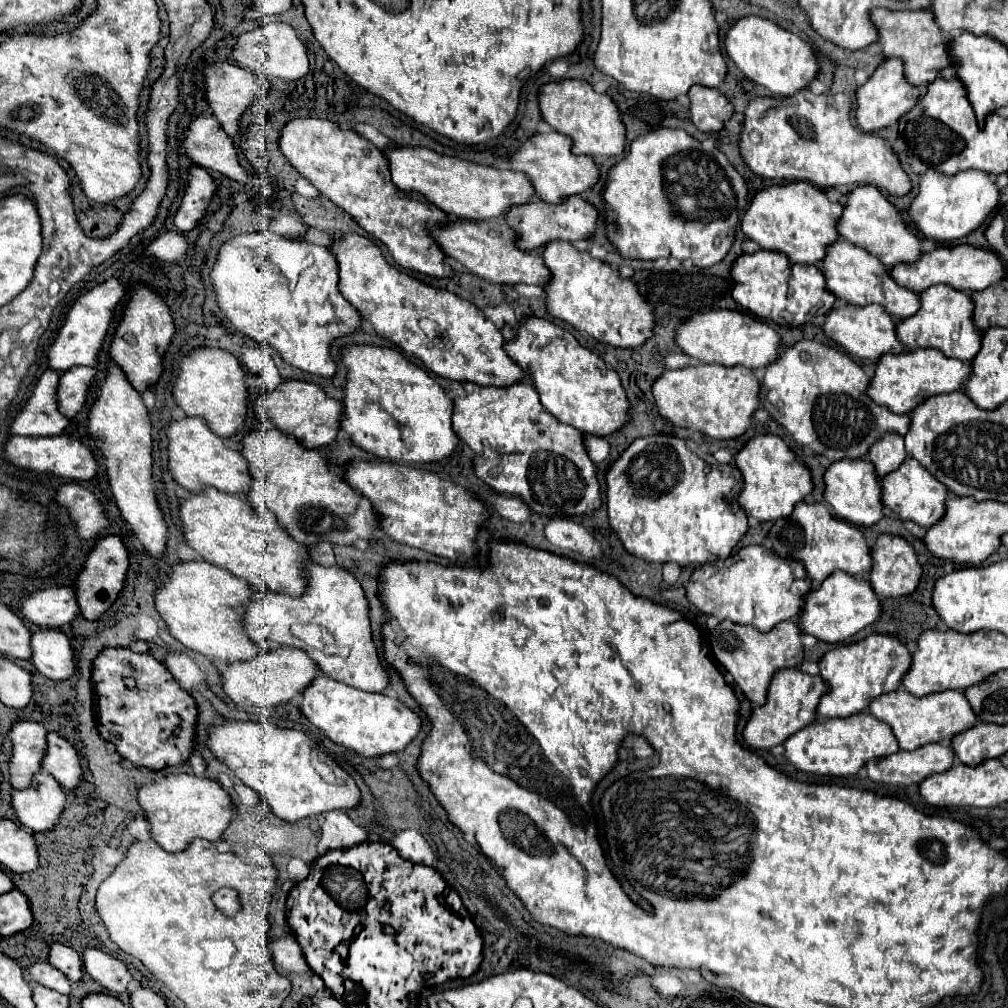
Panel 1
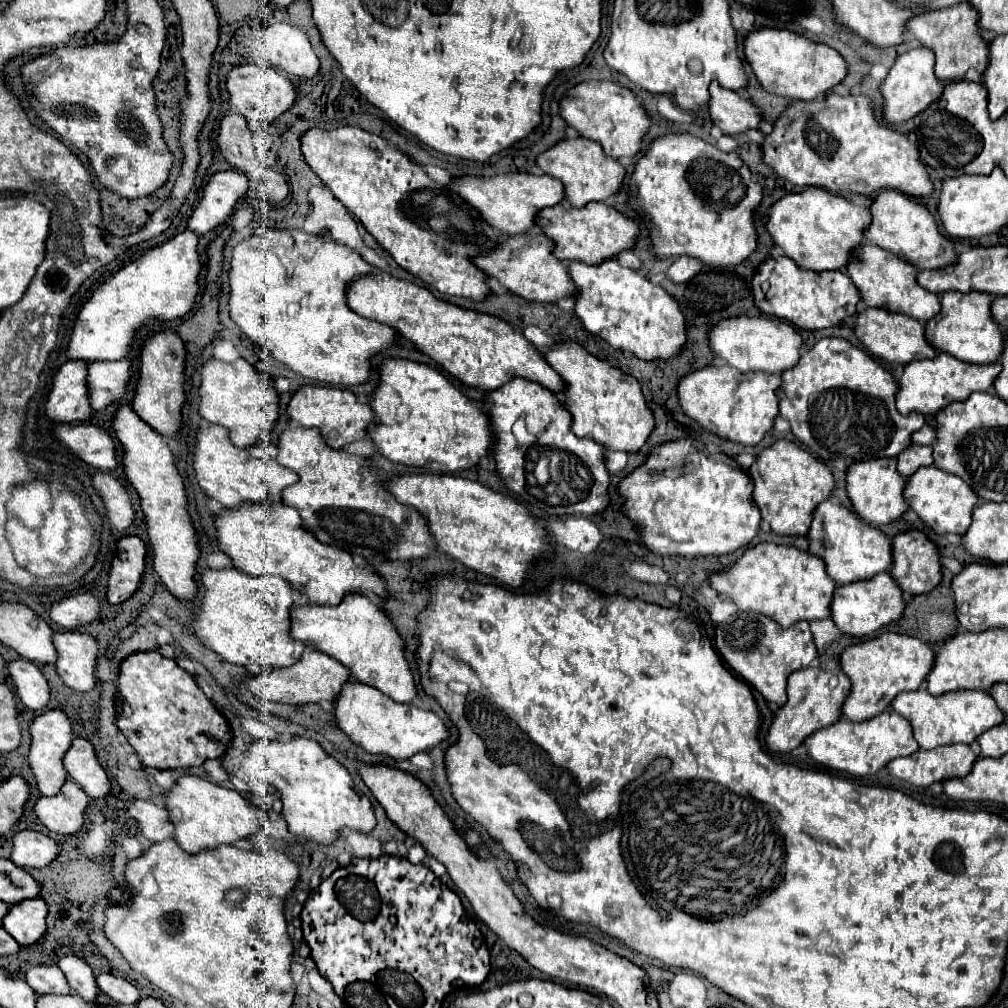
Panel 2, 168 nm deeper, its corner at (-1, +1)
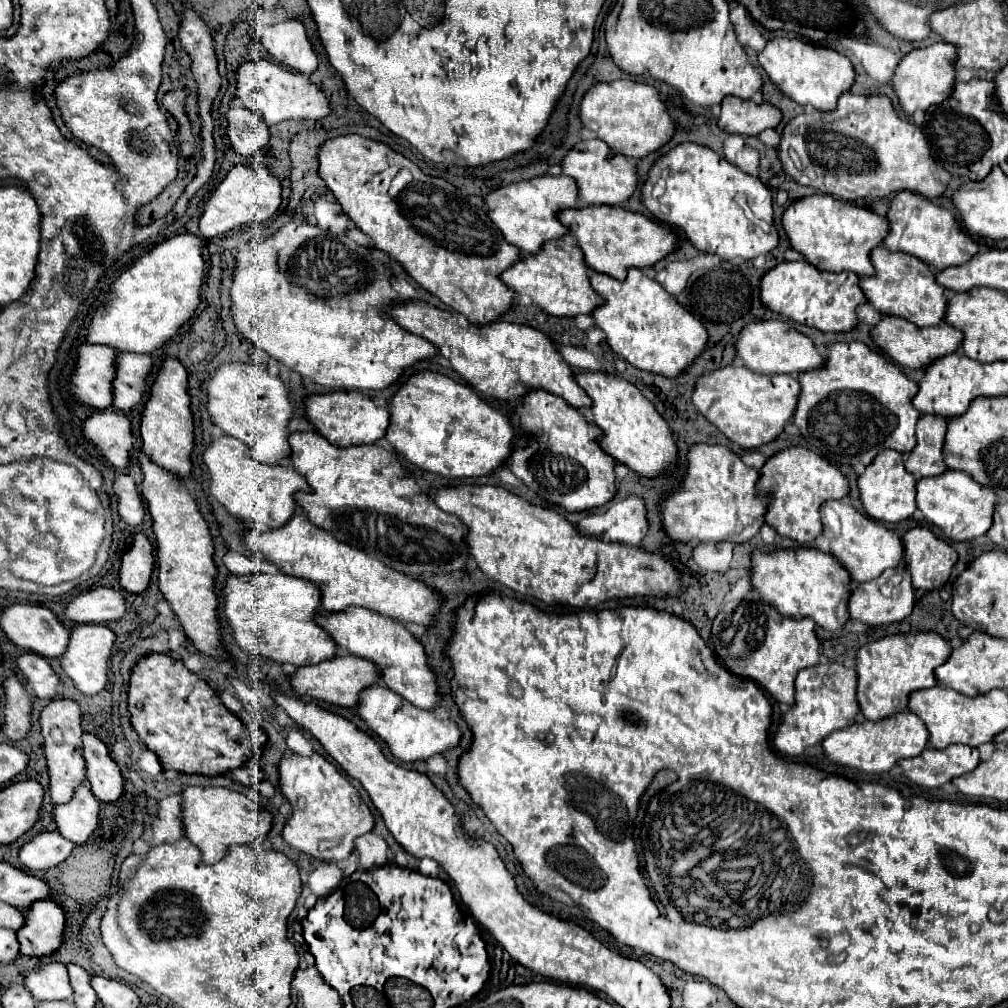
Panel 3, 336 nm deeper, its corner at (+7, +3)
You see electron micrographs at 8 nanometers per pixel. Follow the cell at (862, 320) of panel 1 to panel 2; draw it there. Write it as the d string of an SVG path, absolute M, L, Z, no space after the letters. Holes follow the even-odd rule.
M866 308L864 312L858 312L854 336L866 346L870 356L890 364L908 364L912 360L934 358L936 354L936 350L924 340L924 324L920 324L910 316L890 312L884 308Z

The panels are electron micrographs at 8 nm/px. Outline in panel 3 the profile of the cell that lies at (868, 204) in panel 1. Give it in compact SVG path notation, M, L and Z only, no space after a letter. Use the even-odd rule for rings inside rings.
M898 192L890 204L888 212L890 234L884 240L884 246L892 252L904 252L926 262L934 272L946 270L950 266L958 266L968 262L974 254L978 254L978 242L960 226L960 220L954 212L932 204L930 200L916 196L912 192Z

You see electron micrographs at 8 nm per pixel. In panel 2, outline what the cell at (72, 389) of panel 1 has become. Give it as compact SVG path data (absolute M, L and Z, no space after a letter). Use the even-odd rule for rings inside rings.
M118 360L118 362L90 362L88 364L88 400L92 404L92 410L98 412L112 404L114 400L120 400L126 382L130 378L130 362Z

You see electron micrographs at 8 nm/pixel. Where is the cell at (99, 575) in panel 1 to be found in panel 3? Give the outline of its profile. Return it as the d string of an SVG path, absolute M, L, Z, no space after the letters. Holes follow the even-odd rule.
M136 534L132 548L122 556L120 586L126 592L140 594L150 586L154 570L154 548L144 534Z

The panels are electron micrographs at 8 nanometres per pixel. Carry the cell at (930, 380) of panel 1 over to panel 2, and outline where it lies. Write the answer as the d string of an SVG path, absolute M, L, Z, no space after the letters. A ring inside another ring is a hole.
M936 352L930 360L916 360L904 366L902 376L898 378L898 392L896 392L896 404L900 408L900 414L920 412L924 416L936 414L940 408L948 406L956 400L966 400L972 392L984 392L992 388L992 382L996 374L1000 372L1000 364L968 364L952 354Z

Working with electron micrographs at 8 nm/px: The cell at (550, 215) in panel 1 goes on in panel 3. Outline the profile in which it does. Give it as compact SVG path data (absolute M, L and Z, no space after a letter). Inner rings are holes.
M586 206L578 210L560 212L560 222L570 228L578 246L584 250L586 264L610 274L616 280L624 280L628 268L652 268L656 262L678 250L678 234L670 226L662 226L644 214L630 212L622 206Z

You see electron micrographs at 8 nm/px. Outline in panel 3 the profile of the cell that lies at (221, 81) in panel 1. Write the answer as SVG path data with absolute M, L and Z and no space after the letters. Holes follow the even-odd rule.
M252 60L240 66L236 96L244 102L244 106L260 110L268 126L282 120L322 120L330 114L328 98L308 76L268 60Z

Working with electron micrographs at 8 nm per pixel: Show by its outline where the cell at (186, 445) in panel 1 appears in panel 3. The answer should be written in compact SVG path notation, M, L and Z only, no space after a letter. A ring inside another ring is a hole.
M232 436L216 438L204 454L210 472L210 492L234 516L240 516L253 527L280 528L296 514L296 492L312 492L308 482L292 466L268 466L248 454L248 446Z

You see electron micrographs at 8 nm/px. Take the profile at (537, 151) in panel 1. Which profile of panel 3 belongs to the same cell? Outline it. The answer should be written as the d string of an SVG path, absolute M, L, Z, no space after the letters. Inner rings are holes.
M582 140L578 142L578 148L572 148L564 162L562 162L564 174L572 176L578 182L580 188L580 202L582 206L592 204L624 204L630 200L630 196L636 190L638 184L638 170L636 164L630 162L624 154L612 154L606 142L602 140Z

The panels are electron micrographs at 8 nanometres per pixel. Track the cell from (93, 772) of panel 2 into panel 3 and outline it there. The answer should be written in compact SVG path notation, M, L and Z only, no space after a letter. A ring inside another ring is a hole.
M84 734L86 776L92 792L102 802L116 802L124 792L124 778L108 746L94 734Z

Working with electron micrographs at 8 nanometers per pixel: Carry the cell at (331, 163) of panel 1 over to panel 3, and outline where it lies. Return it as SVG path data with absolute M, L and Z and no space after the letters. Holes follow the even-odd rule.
M348 134L334 140L328 140L320 146L320 178L328 184L334 198L340 202L342 212L364 232L368 234L376 248L390 254L396 262L400 262L406 272L430 294L438 296L446 306L464 314L476 326L496 322L502 314L506 314L514 306L514 292L500 282L500 274L520 260L520 250L504 240L498 226L488 218L484 210L480 210L468 196L464 196L458 188L442 178L426 176L416 164L412 164L402 154L390 150L386 144ZM400 168L408 168L414 176L410 188L404 188L398 196L388 194L390 180L396 176Z

